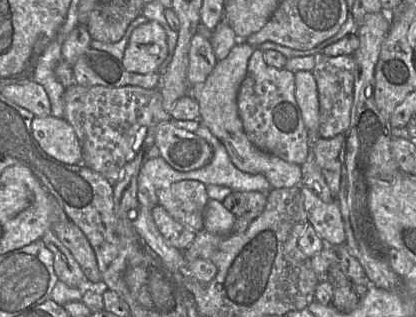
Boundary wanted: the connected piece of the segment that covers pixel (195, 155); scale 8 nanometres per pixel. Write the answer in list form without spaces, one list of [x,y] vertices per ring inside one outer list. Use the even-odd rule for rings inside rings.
[[[171,121],[158,125],[155,145],[160,156],[175,170],[188,172],[206,166],[213,157],[211,145],[196,133],[176,127]]]

